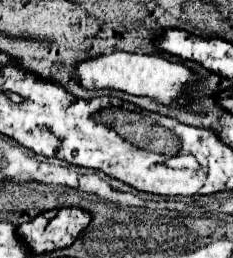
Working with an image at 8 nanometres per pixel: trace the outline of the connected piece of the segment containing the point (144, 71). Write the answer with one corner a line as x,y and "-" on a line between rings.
110,53
90,61
84,61
76,67
76,79
86,89
120,89
130,95
146,95
164,105
186,105
186,101
178,101
186,91
184,85
192,85
198,77
180,63
170,63
160,55
132,55
132,53

